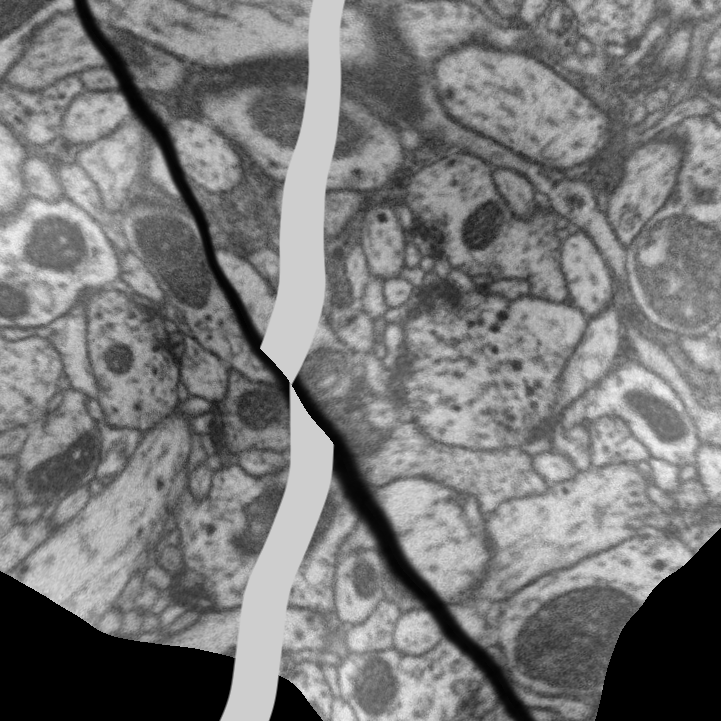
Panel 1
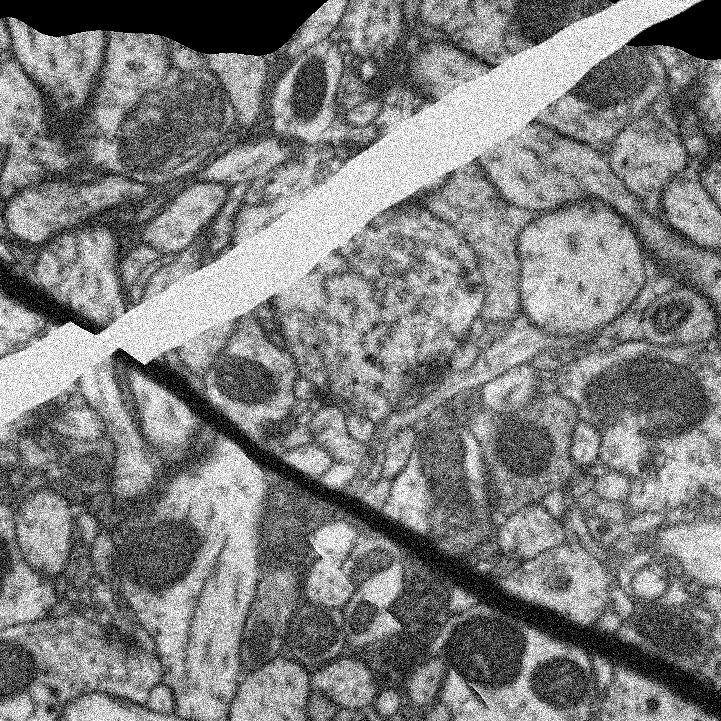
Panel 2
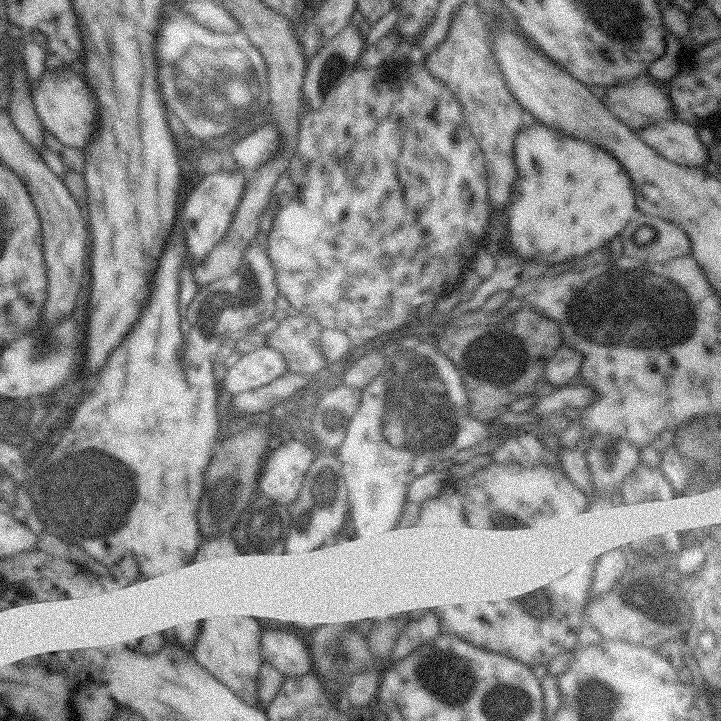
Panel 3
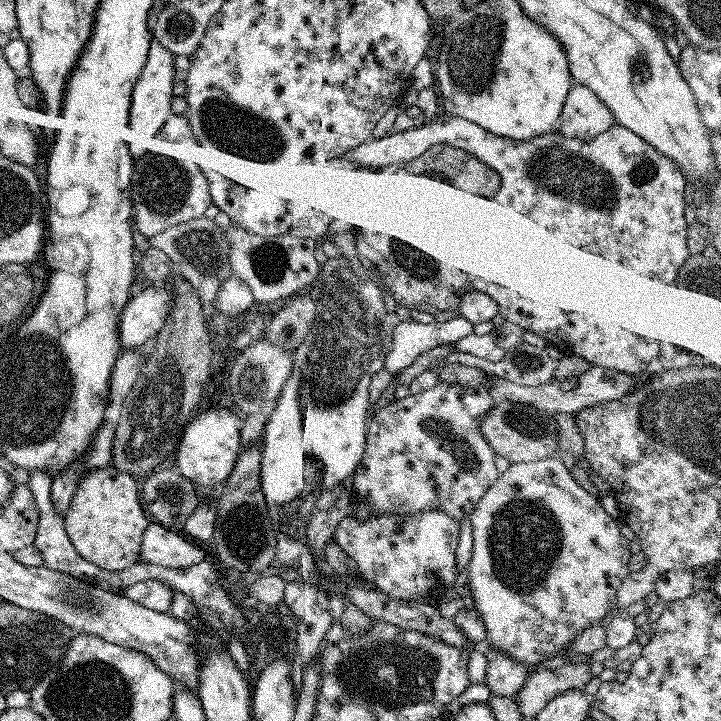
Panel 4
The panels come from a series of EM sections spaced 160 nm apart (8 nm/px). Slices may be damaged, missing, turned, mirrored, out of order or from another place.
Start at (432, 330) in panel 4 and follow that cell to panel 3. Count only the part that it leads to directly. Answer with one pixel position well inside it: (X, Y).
(566, 397)

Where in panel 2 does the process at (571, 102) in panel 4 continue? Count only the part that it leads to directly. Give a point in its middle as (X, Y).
(681, 317)

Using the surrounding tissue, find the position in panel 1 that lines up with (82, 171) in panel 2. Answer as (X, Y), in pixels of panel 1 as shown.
(687, 184)

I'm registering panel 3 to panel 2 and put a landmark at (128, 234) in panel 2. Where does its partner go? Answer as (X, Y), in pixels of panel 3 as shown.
(178, 196)

